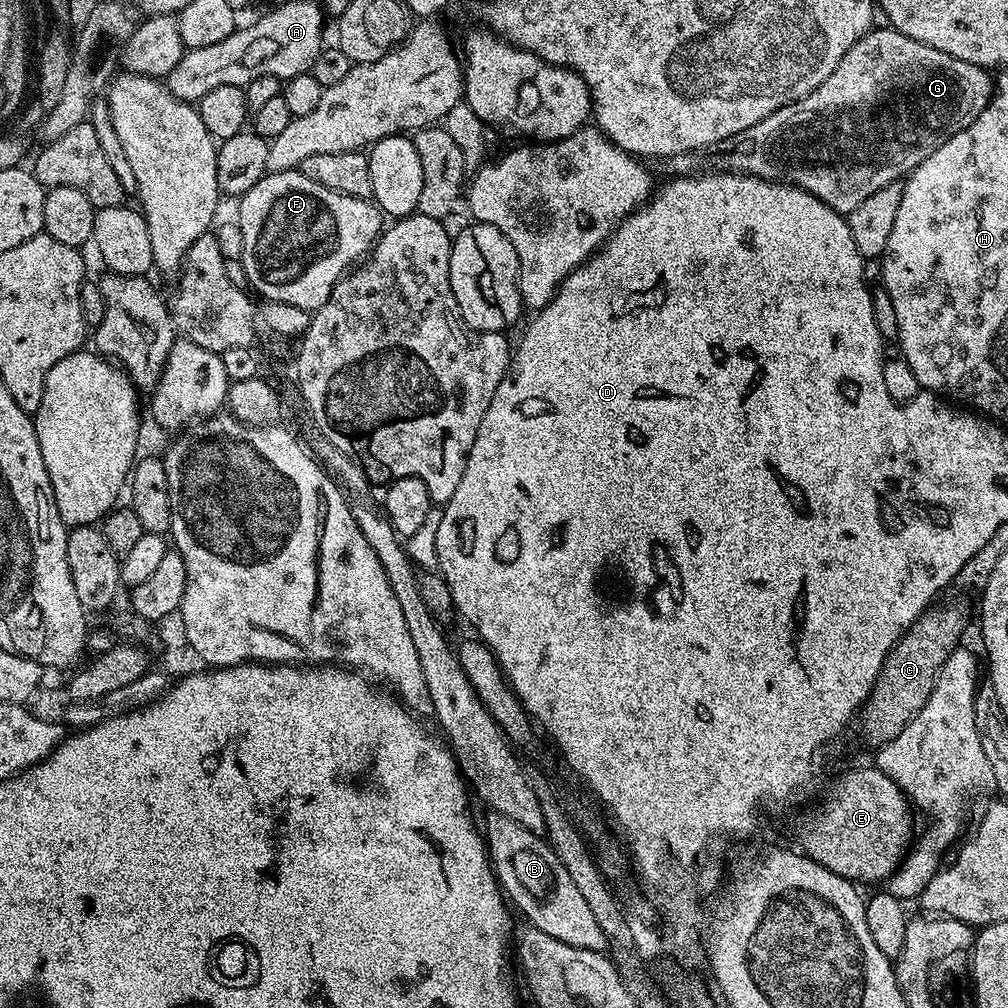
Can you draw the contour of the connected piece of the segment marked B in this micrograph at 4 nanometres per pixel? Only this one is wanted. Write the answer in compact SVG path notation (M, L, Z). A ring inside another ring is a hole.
M491 810L484 814L478 820L478 831L484 837L484 846L488 850L496 882L510 901L511 907L517 913L520 911L531 927L542 930L542 934L550 934L550 938L558 942L566 942L582 950L607 953L609 941L606 934L595 922L589 903L574 886L569 871L562 866L548 840L504 814Z

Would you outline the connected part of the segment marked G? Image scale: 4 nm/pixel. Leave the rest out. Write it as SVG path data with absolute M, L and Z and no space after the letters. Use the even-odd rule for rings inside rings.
M873 27L862 38L858 38L858 42L854 42L854 46L850 46L850 50L846 50L846 54L842 54L842 62L838 62L838 66L834 66L830 78L826 78L826 82L822 82L822 86L810 90L810 94L774 110L774 114L762 118L762 122L758 122L730 138L722 138L718 142L707 144L704 148L697 148L694 152L683 152L657 159L655 171L657 173L659 173L658 171L665 172L665 177L668 178L704 174L709 170L716 174L756 176L760 180L793 184L796 188L814 194L814 198L818 198L835 212L841 214L852 212L856 206L861 206L862 202L865 202L866 198L869 198L875 191L882 190L888 184L907 177L935 148L942 146L944 141L949 140L955 132L969 128L978 118L978 114L982 114L982 110L988 105L994 91L993 77L985 69L979 68L977 64L967 64L950 54L942 54L942 50L934 50L934 46L926 46L926 42L914 42L914 38L906 38L906 34L902 34L894 27L883 27Z

